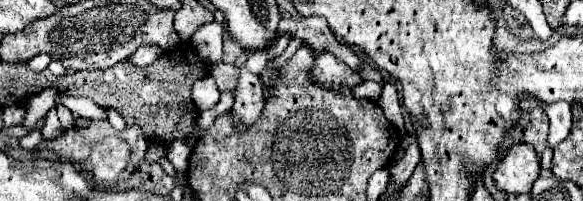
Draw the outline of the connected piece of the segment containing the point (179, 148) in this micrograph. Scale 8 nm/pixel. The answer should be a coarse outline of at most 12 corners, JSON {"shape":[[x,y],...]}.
{"shape":[[175,140],[167,148],[167,160],[179,172],[189,162],[189,146]]}

